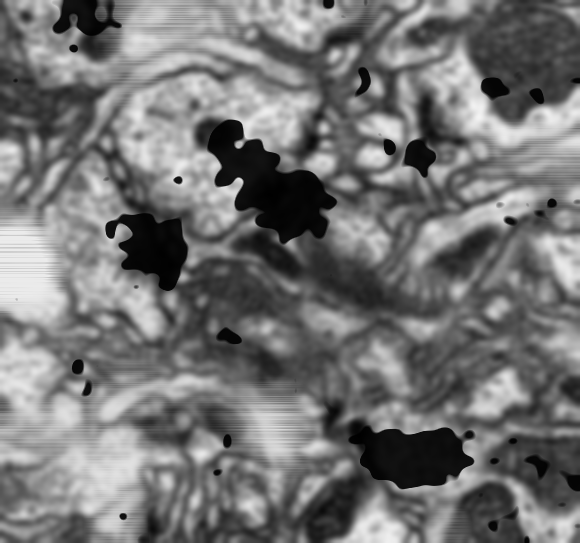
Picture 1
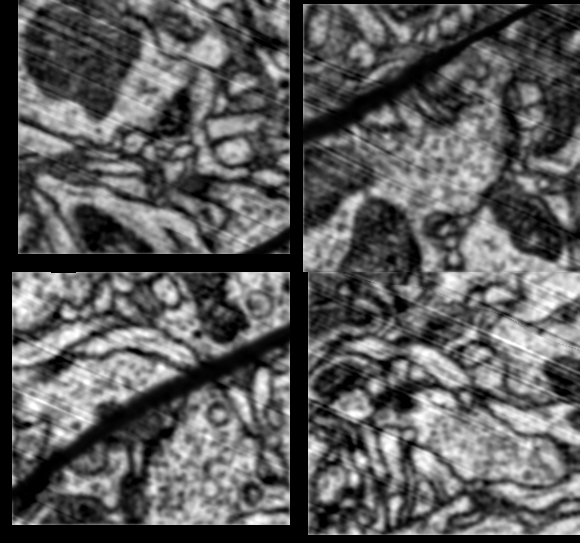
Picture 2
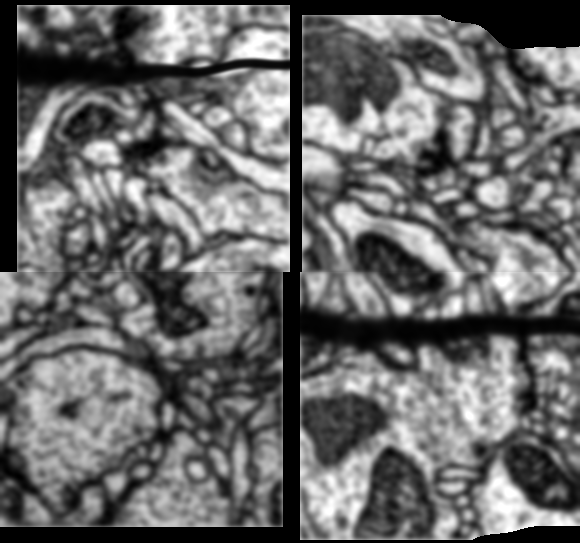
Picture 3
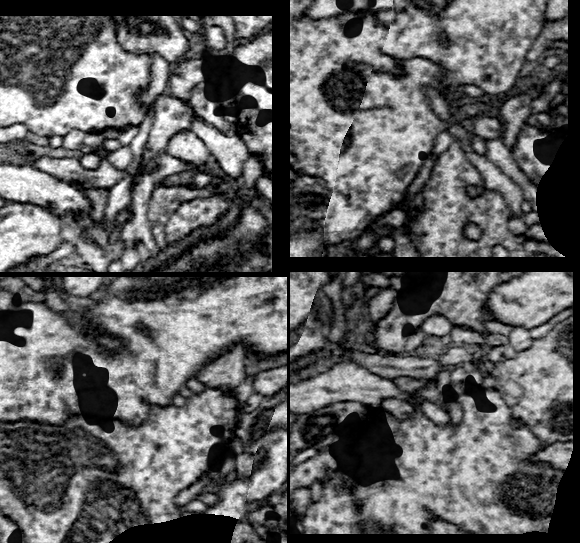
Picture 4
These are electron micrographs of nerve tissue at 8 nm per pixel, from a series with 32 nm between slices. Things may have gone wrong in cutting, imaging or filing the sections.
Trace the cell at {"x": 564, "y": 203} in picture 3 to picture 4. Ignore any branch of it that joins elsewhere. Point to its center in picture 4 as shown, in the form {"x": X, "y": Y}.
{"x": 230, "y": 154}

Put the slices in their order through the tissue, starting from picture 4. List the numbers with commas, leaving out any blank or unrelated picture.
4, 1, 2, 3

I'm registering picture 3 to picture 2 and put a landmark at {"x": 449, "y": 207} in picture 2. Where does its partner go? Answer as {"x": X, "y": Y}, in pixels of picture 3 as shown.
{"x": 467, "y": 461}

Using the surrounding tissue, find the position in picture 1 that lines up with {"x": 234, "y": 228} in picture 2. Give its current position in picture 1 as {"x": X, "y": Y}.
{"x": 377, "y": 231}

